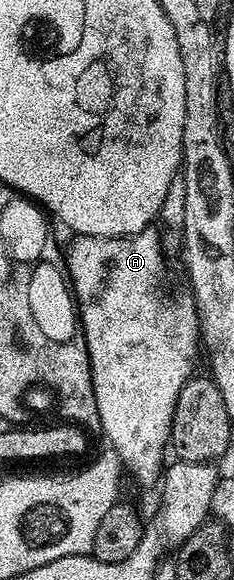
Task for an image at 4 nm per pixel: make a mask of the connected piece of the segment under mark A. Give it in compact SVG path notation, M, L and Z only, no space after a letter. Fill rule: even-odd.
M148 227L140 233L132 233L130 237L85 237L80 236L79 241L71 249L71 258L65 264L65 273L69 278L70 288L73 290L74 300L77 302L77 321L81 326L81 335L87 344L87 354L91 360L91 378L95 395L93 403L99 412L99 426L104 435L111 440L110 448L118 453L122 466L132 473L143 485L151 485L160 480L165 468L163 452L166 454L171 440L171 420L177 403L177 395L181 387L196 372L195 356L201 353L201 336L199 334L199 313L195 309L195 299L190 295L184 295L174 301L167 297L163 290L163 245L159 242L159 233L155 227Z

